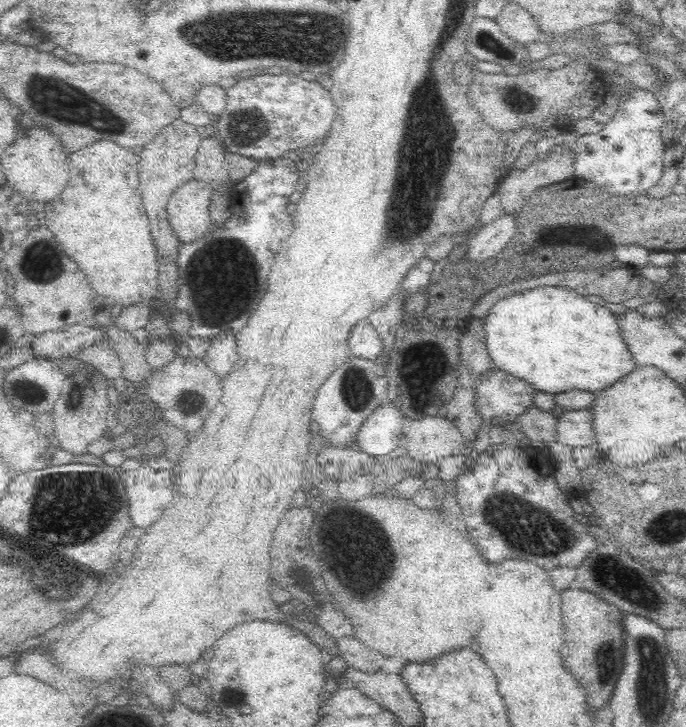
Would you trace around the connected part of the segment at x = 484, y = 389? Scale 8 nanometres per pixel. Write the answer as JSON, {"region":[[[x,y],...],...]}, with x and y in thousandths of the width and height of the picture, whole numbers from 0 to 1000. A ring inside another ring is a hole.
{"region":[[[732,509],[708,513],[692,528],[692,561],[720,583],[746,583],[764,561],[776,560],[776,530]]]}

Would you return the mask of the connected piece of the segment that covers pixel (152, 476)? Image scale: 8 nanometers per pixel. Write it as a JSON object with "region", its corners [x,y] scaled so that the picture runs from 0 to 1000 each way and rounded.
{"region":[[[207,638],[204,644],[178,649],[192,718],[198,726],[216,726],[252,688],[251,656],[245,645],[227,646]]]}

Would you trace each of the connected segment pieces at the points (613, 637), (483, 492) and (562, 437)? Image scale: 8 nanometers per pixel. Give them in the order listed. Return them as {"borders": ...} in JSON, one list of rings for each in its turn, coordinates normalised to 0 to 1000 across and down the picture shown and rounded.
{"borders":[[[[832,807],[818,816],[818,840],[822,858],[821,915],[856,950],[856,970],[864,977],[880,972],[892,960],[905,922],[910,922],[911,868],[910,846],[870,817]]],[[[673,653],[660,663],[663,685],[676,702],[678,735],[688,737],[714,773],[764,770],[797,785],[813,777],[837,783],[869,754],[869,741],[837,715],[835,702],[813,671],[812,699],[778,699],[770,691],[770,666],[738,666],[738,677],[729,677],[729,666],[673,666]]],[[[845,563],[822,565],[810,575],[810,607],[821,612],[860,613],[866,611],[863,596],[863,565]]]]}

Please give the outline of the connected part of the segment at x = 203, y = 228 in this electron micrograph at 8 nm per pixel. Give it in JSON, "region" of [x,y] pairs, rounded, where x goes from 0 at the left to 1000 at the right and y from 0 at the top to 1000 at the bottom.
{"region":[[[280,243],[248,267],[242,297],[264,334],[293,329],[310,315],[303,287],[309,264],[299,250]]]}

